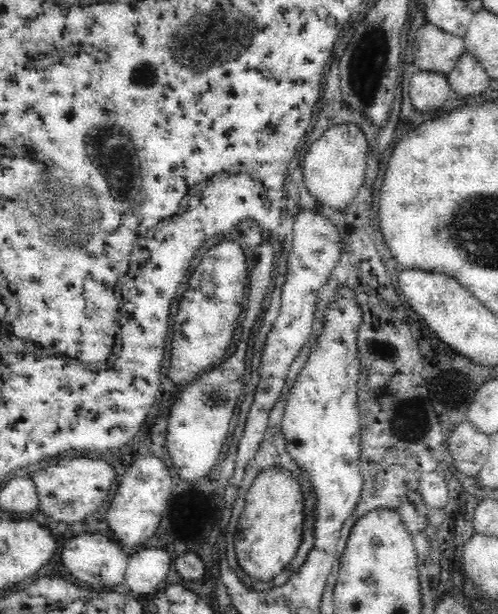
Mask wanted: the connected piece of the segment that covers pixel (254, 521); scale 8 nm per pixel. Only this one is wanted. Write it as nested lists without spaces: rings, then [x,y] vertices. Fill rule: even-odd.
[[[268,468],[252,482],[245,495],[245,507],[238,521],[236,555],[240,568],[250,578],[267,582],[282,573],[292,561],[300,539],[305,533],[302,525],[306,514],[306,500],[300,494],[300,485],[284,468]]]

